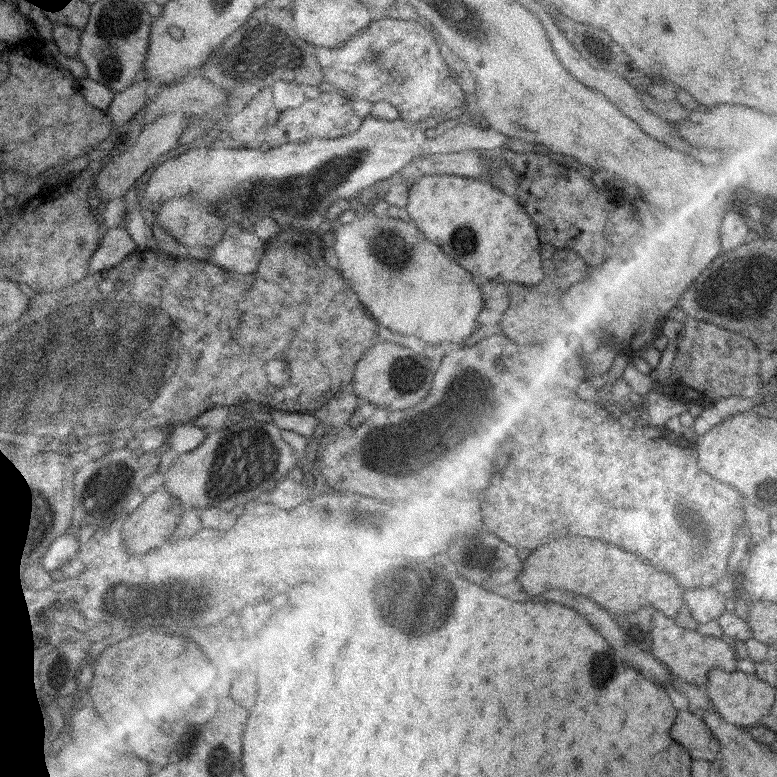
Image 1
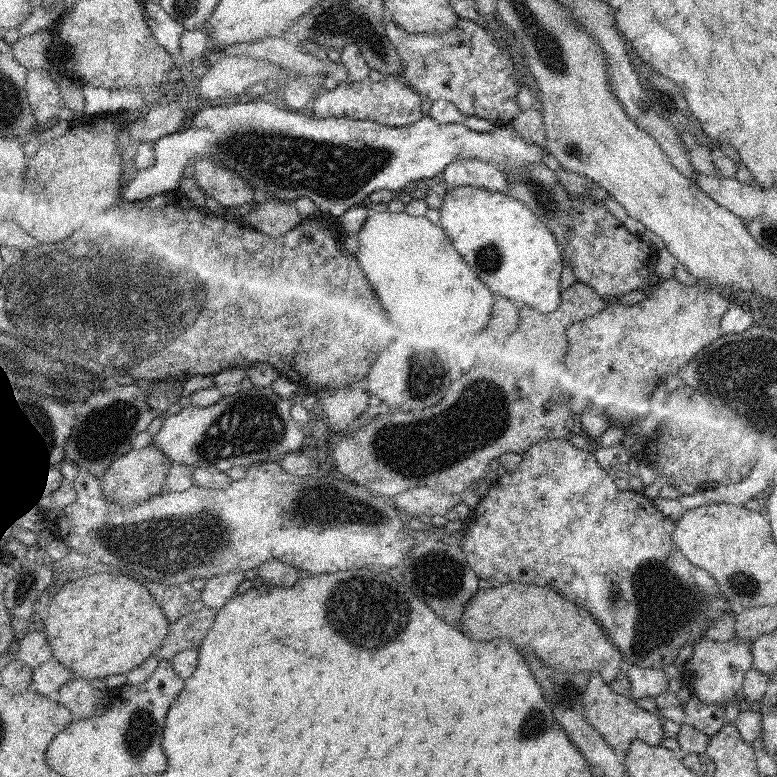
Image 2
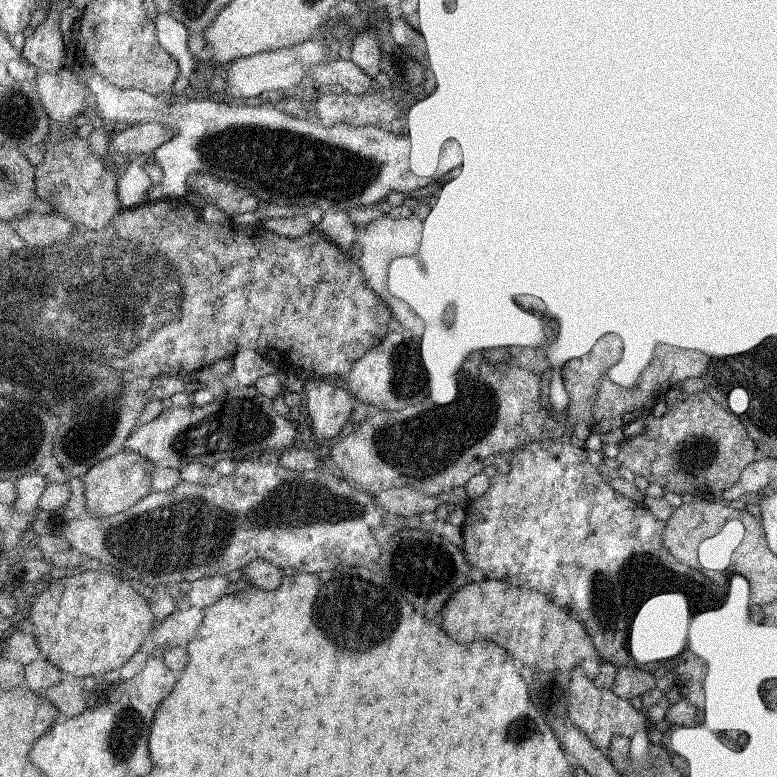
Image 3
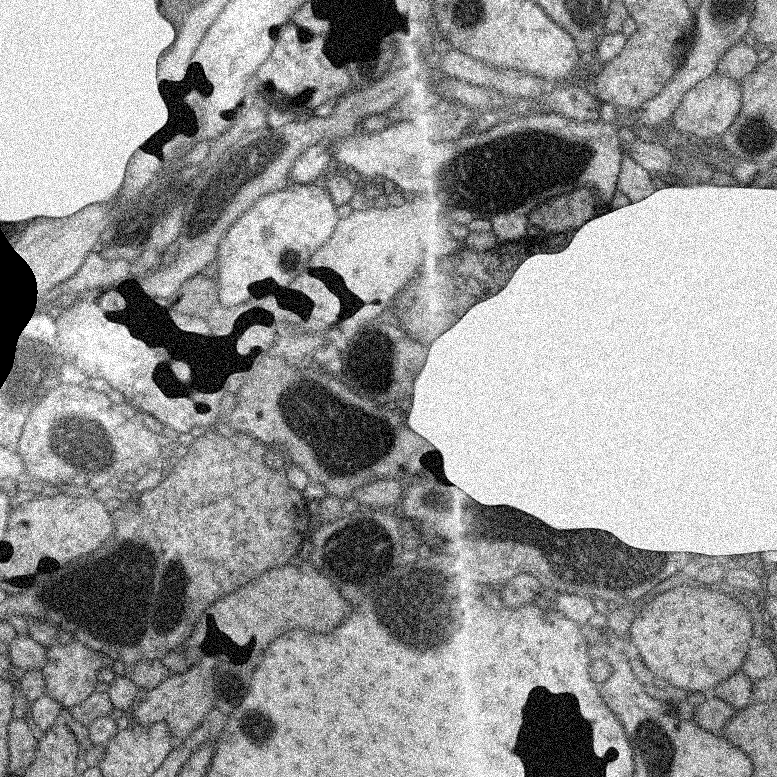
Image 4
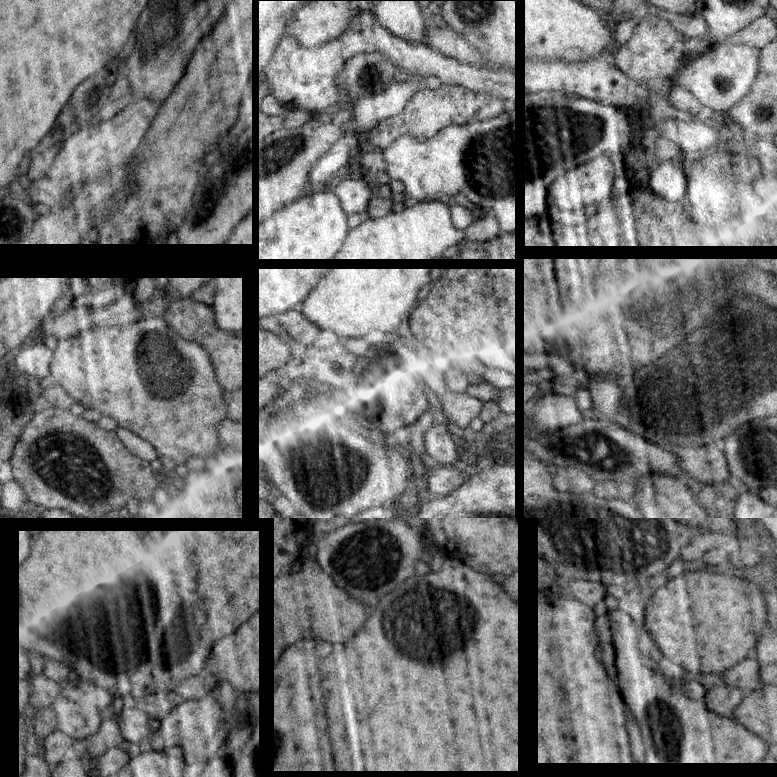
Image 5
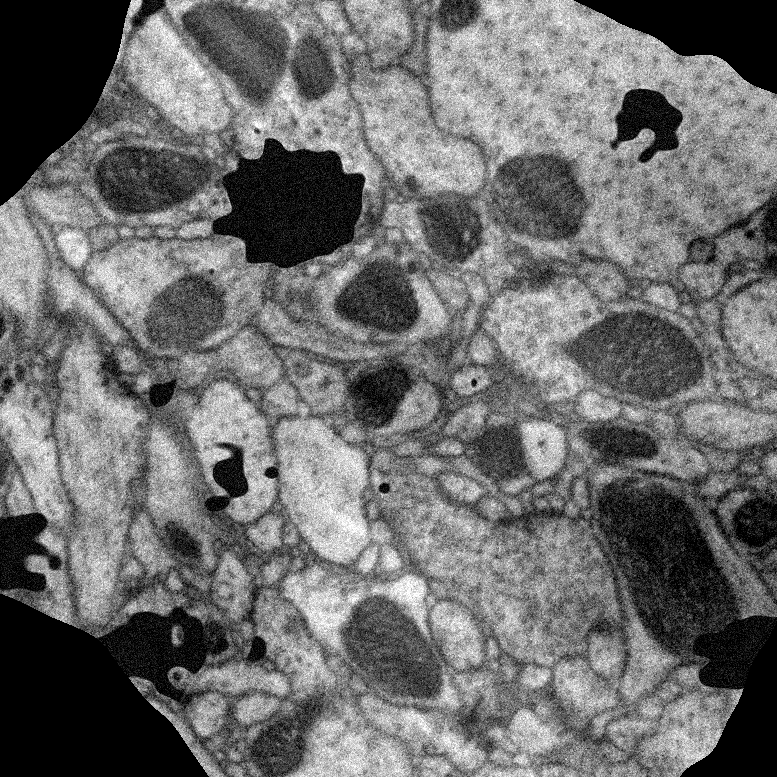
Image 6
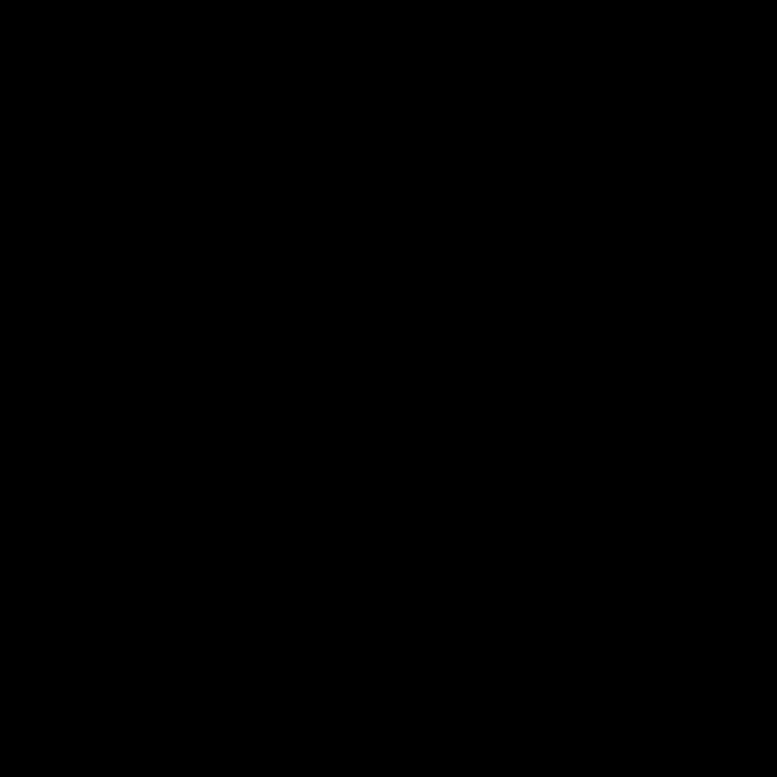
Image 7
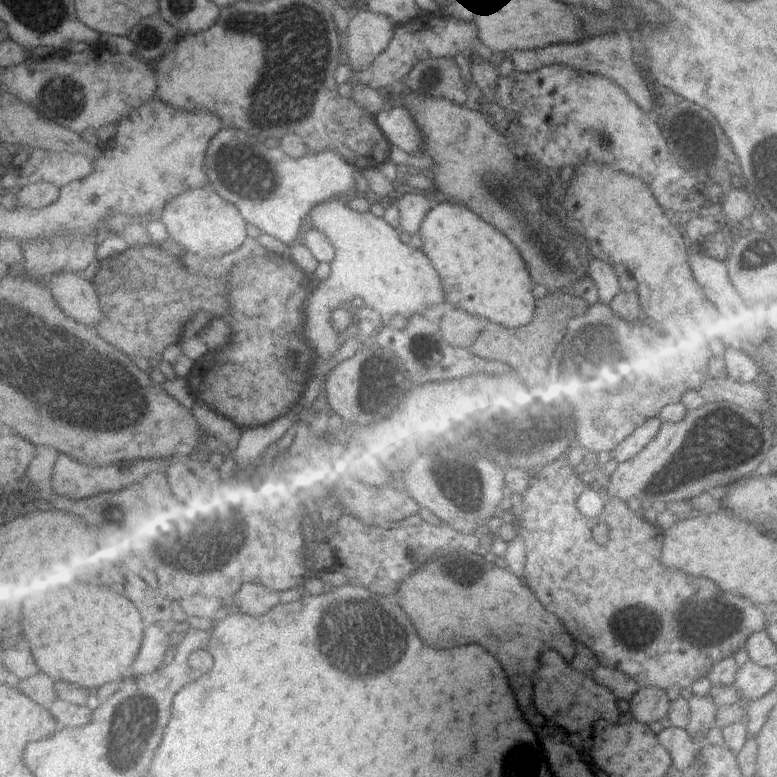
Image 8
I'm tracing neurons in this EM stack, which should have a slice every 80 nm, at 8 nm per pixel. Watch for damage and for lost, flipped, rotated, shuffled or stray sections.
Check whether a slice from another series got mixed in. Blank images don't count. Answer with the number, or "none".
none

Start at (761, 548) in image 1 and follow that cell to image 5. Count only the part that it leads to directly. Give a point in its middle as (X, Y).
(78, 708)

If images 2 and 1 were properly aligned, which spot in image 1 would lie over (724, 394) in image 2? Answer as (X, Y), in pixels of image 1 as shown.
(735, 314)

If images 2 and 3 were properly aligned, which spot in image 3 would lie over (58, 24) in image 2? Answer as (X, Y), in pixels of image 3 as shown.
(68, 28)

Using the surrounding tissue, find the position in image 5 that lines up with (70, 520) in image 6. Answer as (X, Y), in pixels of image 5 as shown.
(178, 96)

